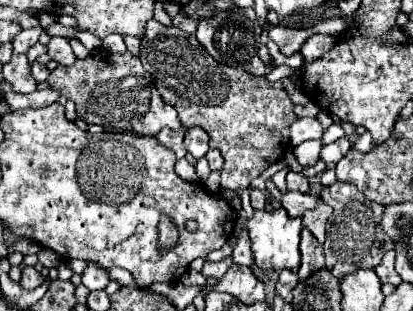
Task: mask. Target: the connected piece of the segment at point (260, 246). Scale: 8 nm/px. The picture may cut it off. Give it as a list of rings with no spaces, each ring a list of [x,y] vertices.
[[[276,208],[272,212],[268,210],[254,210],[254,216],[246,220],[246,228],[252,240],[252,254],[256,266],[262,270],[292,270],[296,272],[300,266],[300,230],[302,222],[300,218],[290,218],[284,208]]]

